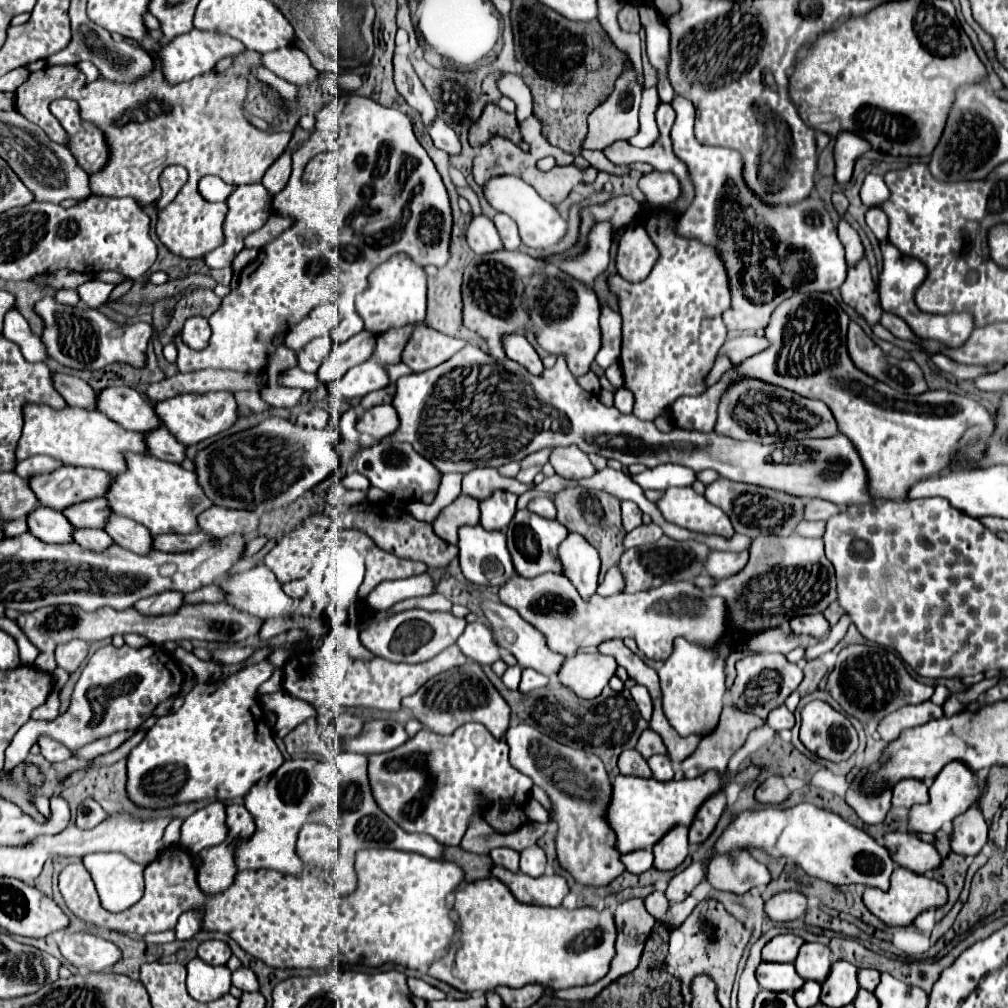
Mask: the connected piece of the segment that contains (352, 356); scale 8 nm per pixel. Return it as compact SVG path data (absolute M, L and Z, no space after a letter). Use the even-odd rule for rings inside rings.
M362 330L360 334L352 336L342 344L336 344L326 356L324 364L320 366L320 372L318 372L320 382L330 384L334 380L340 380L348 368L368 360L368 356L372 354L372 348L374 348L374 334L366 330Z

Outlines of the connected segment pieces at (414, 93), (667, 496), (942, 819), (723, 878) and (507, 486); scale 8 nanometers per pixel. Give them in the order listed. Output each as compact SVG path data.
M394 54L394 84L406 102L422 114L424 124L430 124L436 118L434 100L414 72L408 54Z
M692 486L668 488L656 502L666 522L676 526L696 530L696 532L716 532L722 536L732 536L734 528L730 518L714 504L710 504Z
M956 760L946 764L938 776L934 778L934 784L930 786L930 800L926 804L918 804L910 810L910 820L908 820L908 832L918 834L918 832L938 832L944 824L952 822L956 816L964 814L970 806L978 804L982 798L984 790L988 786L988 778L980 778L978 772L972 772L964 762Z
M750 854L740 856L736 866L724 856L716 856L706 872L706 882L716 890L726 890L734 894L746 894L754 886L766 886L770 882L770 872L764 864L754 860Z
M474 468L472 472L464 474L462 494L472 496L476 500L486 500L496 490L508 490L520 496L522 492L530 490L530 484L520 484L516 478L502 476L498 468Z

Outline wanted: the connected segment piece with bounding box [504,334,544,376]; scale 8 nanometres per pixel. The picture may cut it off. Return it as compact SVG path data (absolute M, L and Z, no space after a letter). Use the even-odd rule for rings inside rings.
M508 336L508 340L504 342L504 350L506 350L506 356L514 362L518 362L520 366L524 366L530 374L534 376L540 376L544 372L544 366L542 366L542 360L540 356L536 354L536 350L532 348L532 344L526 340L526 336Z

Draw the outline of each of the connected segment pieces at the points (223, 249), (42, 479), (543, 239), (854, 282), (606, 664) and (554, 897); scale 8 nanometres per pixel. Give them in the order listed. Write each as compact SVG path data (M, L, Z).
M244 184L244 186L236 186L234 192L228 196L226 204L228 204L228 214L226 214L226 222L224 222L224 244L218 246L216 250L208 252L204 256L204 262L208 260L208 268L226 268L232 266L234 258L238 256L238 252L244 248L244 238L252 232L256 232L258 228L262 228L270 214L272 214L272 206L270 206L272 196L268 196L268 192L264 190L262 184Z
M60 466L54 472L34 476L28 482L42 506L62 512L84 500L106 496L112 480L114 478L104 470Z
M516 176L492 178L484 186L484 194L486 194L488 202L498 212L504 212L504 214L508 214L516 220L518 230L520 230L520 238L526 246L530 246L530 248L550 248L550 246L556 246L566 236L566 230L568 230L566 218L562 218L558 208L554 204L546 202L544 198L540 198L540 194L530 184L526 184L524 180L520 180Z
M862 260L856 268L848 270L848 278L842 284L842 298L850 306L854 306L866 322L878 322L882 308L878 304L878 294L874 290L874 282L870 276L870 266L866 260Z
M576 654L564 660L556 678L560 684L572 688L580 698L596 698L608 684L610 676L616 672L616 660L612 656L596 654Z
M502 866L492 868L492 876L508 884L512 894L524 904L540 906L560 906L562 898L568 894L568 882L560 874L544 874L538 878L526 876L522 872L510 872Z

